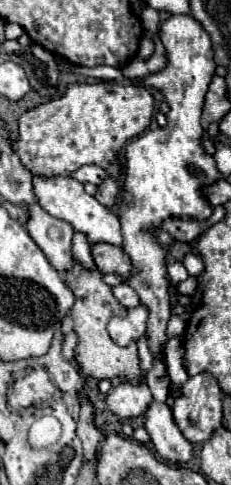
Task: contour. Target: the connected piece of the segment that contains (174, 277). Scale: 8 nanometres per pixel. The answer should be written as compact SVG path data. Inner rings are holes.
M171 262L169 266L167 266L167 270L169 270L169 274L171 274L171 284L173 284L173 290L175 290L175 286L177 286L177 282L181 282L181 280L185 280L189 274L187 274L187 270L185 270L185 266L181 264L181 262Z

